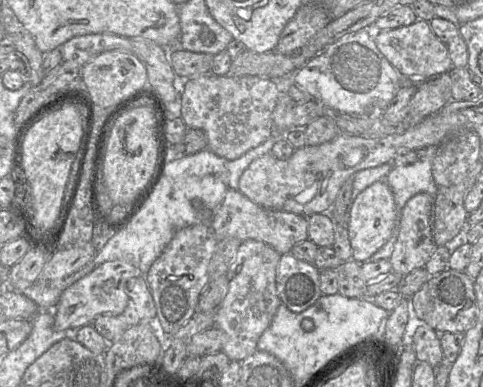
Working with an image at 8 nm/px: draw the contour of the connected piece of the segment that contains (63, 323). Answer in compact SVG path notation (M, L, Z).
M122 260L107 261L97 266L92 272L62 292L56 307L53 309L54 329L73 333L84 325L92 324L99 315L116 316L121 314L128 303L127 282L138 275L140 272L137 268Z

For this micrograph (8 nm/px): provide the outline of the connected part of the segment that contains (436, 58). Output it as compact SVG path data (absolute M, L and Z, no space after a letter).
M418 19L408 26L374 30L374 41L379 51L398 72L409 79L427 80L443 73L449 73L453 67L447 44L434 34L429 21L424 19Z

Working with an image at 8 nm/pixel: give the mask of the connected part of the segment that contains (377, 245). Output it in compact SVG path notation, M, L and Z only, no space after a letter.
M385 179L361 191L352 203L347 226L352 259L363 263L377 252L390 239L396 219L397 208L394 196Z

